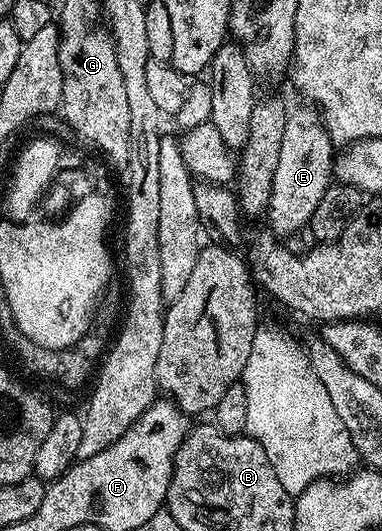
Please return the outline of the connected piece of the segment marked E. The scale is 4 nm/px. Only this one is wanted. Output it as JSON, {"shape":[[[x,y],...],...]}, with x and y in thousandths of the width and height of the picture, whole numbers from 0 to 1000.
{"shape":[[[788,196],[780,207],[759,205],[751,241],[741,241],[741,273],[730,279],[730,309],[720,315],[699,397],[702,431],[725,444],[796,435],[814,407],[825,407],[825,392],[835,392],[835,377],[846,377],[846,362],[856,362],[874,328],[877,269],[861,262],[838,215],[809,196]]]}

